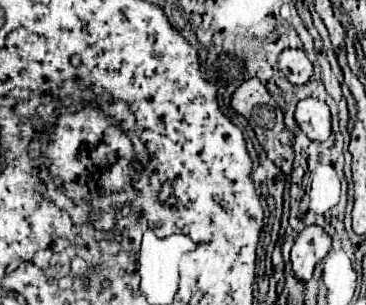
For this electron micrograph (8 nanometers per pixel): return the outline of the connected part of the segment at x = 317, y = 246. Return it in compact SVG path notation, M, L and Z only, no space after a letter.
M311 224L301 230L291 248L291 264L295 276L301 280L309 280L313 268L325 254L331 250L331 236L317 224Z

